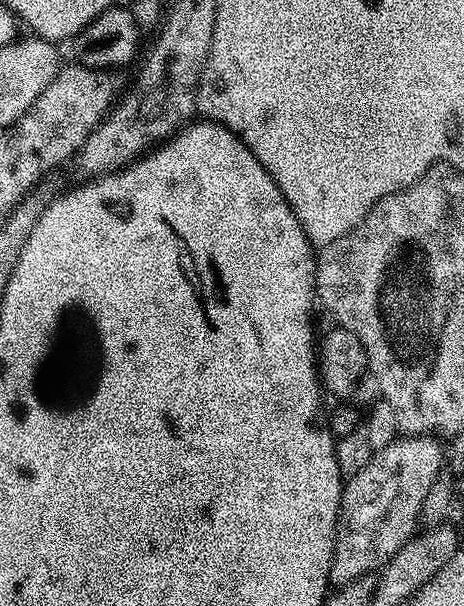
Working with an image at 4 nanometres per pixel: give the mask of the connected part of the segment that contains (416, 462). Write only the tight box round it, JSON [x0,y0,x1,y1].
[331,435,445,585]

